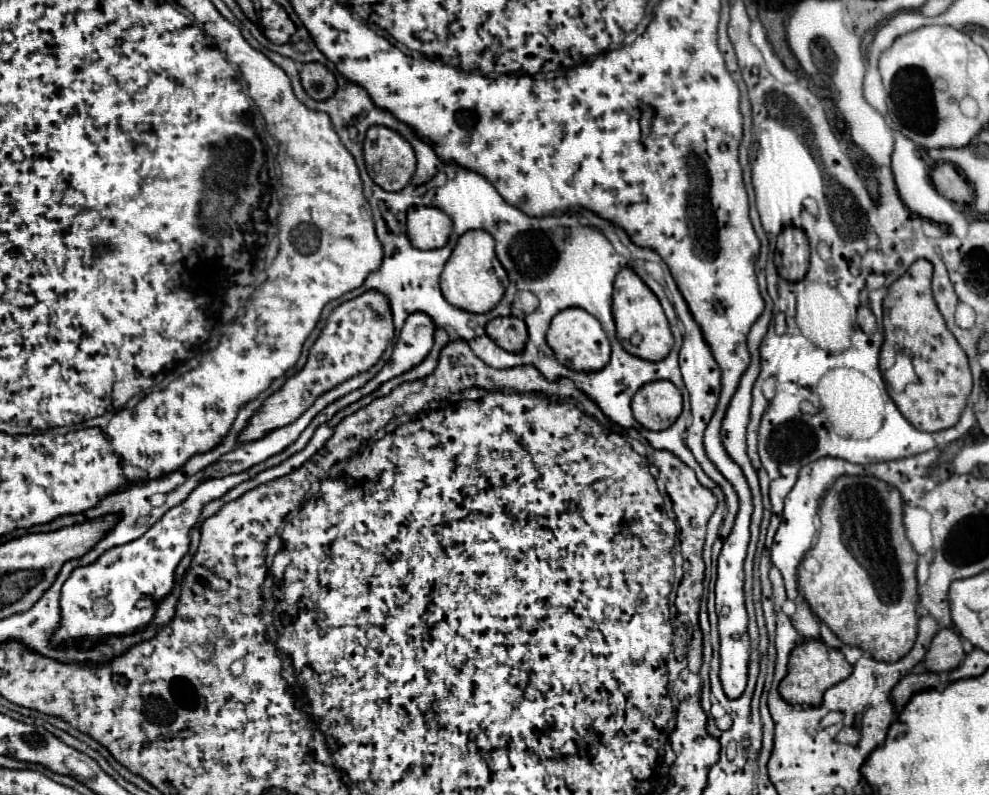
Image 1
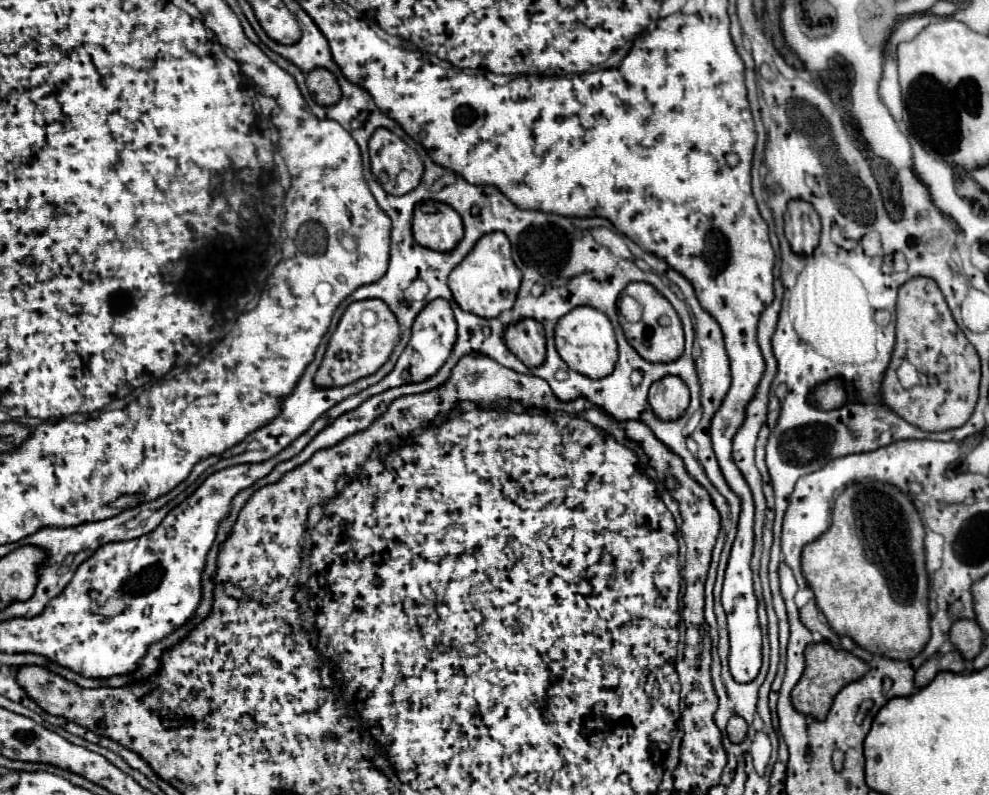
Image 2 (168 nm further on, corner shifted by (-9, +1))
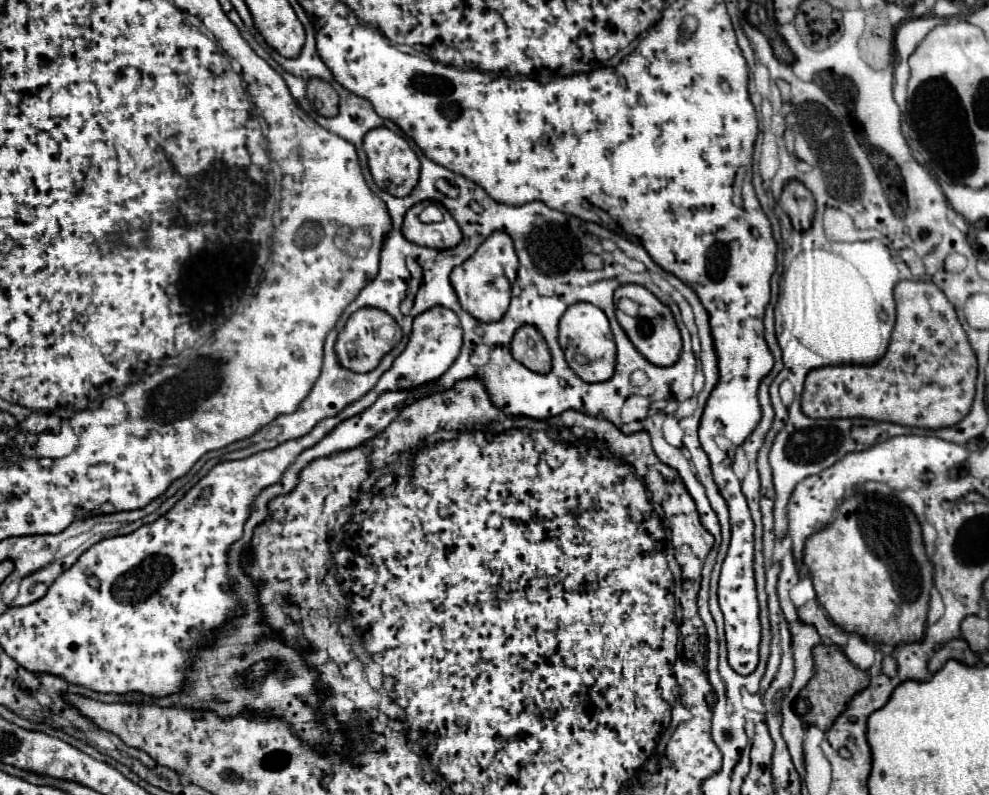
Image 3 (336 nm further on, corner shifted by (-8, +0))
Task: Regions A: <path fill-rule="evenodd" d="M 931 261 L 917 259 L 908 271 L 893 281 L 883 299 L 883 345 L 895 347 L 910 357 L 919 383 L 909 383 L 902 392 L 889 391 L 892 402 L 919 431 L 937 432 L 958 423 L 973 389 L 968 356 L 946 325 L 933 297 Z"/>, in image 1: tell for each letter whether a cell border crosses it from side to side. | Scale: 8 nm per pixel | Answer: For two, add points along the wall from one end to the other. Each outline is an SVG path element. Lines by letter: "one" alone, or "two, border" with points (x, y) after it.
A: one

